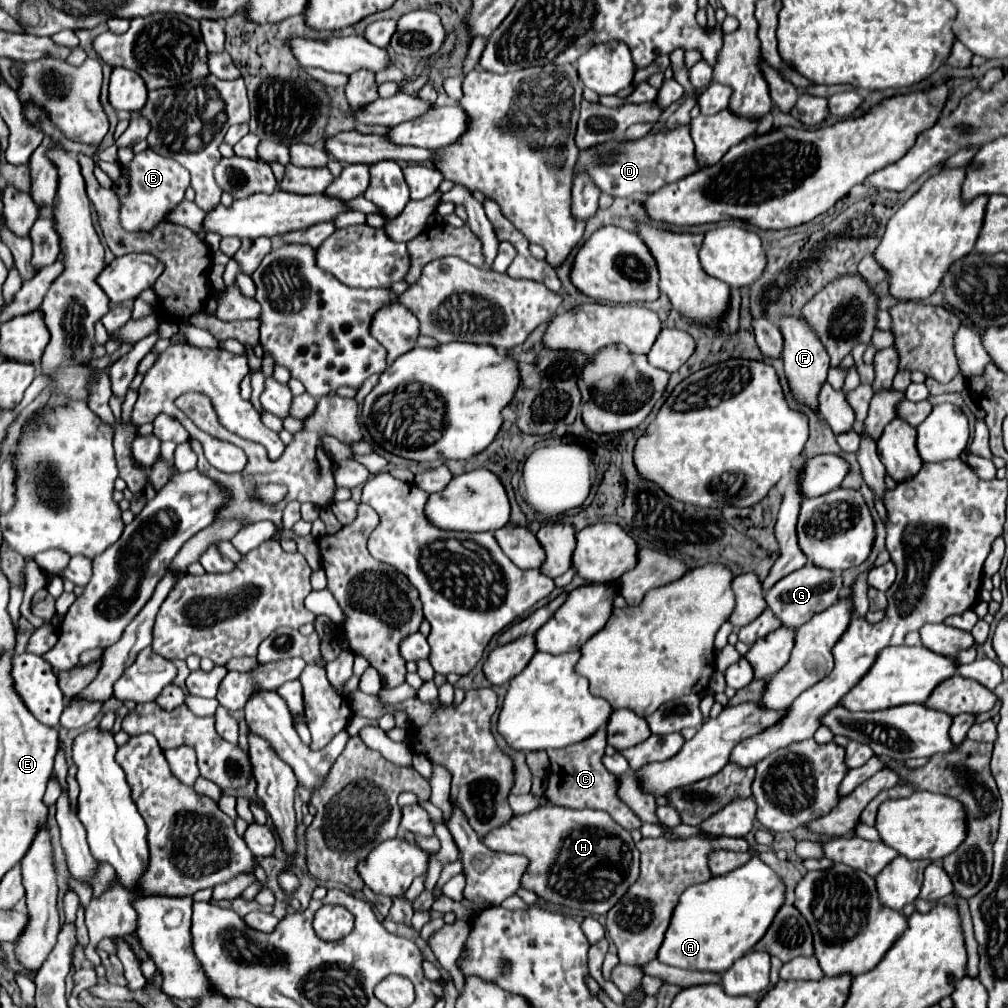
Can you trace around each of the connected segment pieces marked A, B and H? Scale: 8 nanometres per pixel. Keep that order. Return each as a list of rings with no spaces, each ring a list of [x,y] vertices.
[[[758,856],[730,874],[714,876],[704,884],[694,884],[680,896],[658,950],[658,960],[678,968],[726,972],[764,936],[784,900],[784,880]]]
[[[150,148],[134,154],[132,162],[122,170],[128,176],[128,194],[118,196],[118,200],[122,202],[120,224],[130,232],[154,230],[154,226],[158,226],[158,222],[164,222],[168,212],[184,200],[184,190],[190,186],[190,172],[186,168],[182,168],[172,158],[162,158]]]
[[[540,806],[528,814],[512,816],[510,822],[504,826],[498,826],[498,830],[492,830],[482,838],[482,842],[496,852],[506,854],[520,854],[528,858],[526,874],[522,876],[522,888],[532,890],[550,904],[562,904],[566,908],[586,910],[590,914],[606,914],[630,888],[630,884],[638,878],[638,850],[634,846],[634,840],[628,830],[618,826],[606,812],[602,810],[572,810],[562,806]]]

